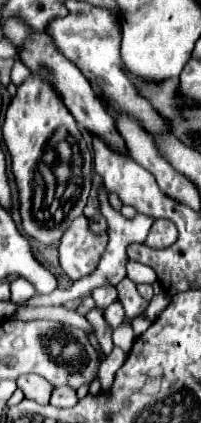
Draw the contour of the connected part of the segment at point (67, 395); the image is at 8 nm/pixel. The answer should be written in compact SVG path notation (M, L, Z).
M58 387L58 389L54 389L50 405L56 405L56 407L72 407L72 405L76 405L76 403L78 403L76 389L68 389L68 387Z

